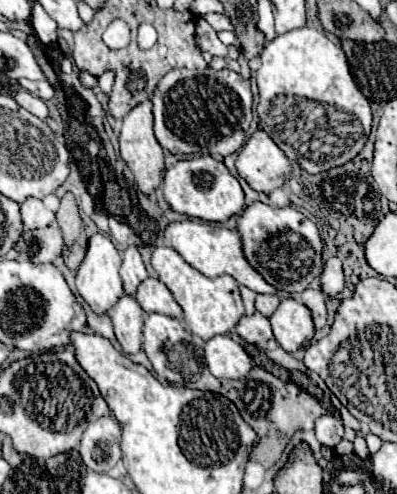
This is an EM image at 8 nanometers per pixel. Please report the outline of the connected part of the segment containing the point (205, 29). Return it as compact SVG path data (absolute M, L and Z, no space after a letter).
M199 19L199 21L197 21L195 37L197 37L197 45L201 47L201 51L207 51L207 53L217 55L217 57L227 57L227 45L223 45L223 43L217 39L215 29L213 29L205 19Z

